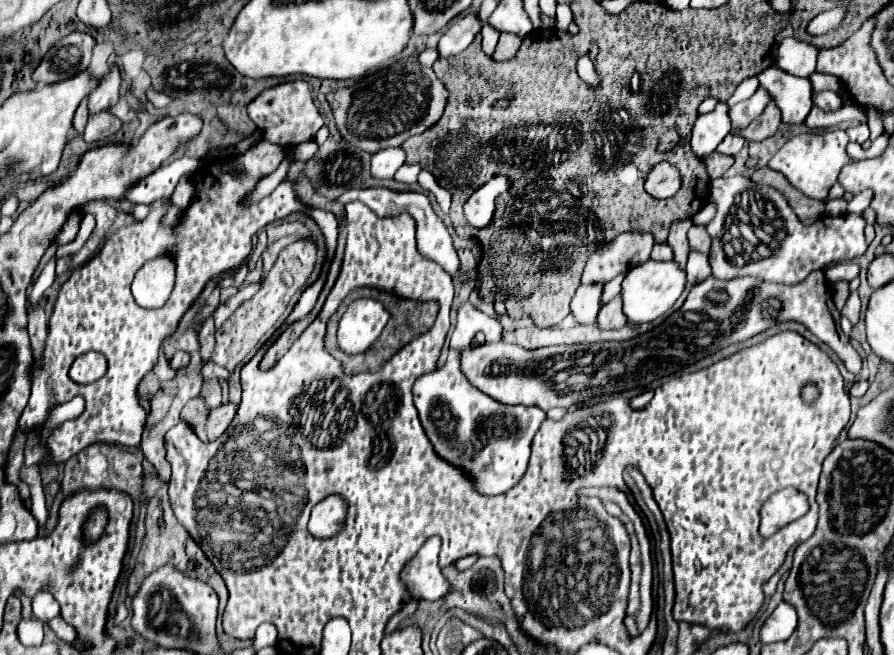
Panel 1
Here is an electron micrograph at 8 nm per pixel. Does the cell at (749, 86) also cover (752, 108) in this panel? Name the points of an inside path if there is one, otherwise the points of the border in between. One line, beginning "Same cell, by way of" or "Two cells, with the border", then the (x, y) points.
Two cells, with the border (729, 107), (735, 106), (737, 103), (747, 100), (748, 98), (750, 98), (750, 96), (754, 95), (754, 92), (756, 92), (756, 90), (759, 87)

